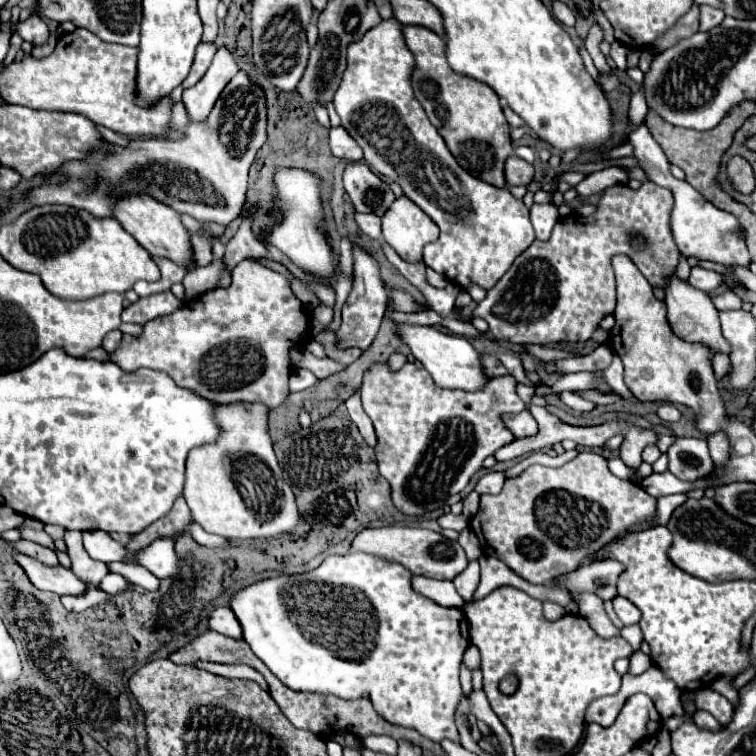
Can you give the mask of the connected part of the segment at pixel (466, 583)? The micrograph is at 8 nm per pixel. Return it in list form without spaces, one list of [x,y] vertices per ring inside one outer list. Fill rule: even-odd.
[[[473,561],[467,565],[465,571],[461,571],[455,579],[453,579],[453,585],[457,589],[457,593],[465,599],[465,601],[471,601],[477,587],[479,587],[479,563]]]

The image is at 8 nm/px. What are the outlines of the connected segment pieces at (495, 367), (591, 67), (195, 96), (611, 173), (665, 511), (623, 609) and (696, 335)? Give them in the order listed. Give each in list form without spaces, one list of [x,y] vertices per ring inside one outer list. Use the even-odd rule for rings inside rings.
[[[481,355],[481,359],[483,359],[485,371],[487,371],[487,375],[489,375],[489,377],[499,377],[499,375],[509,373],[509,371],[499,363],[499,359],[497,359],[497,357],[493,357],[493,355]]]
[[[584,47],[580,48],[579,53],[583,59],[584,65],[588,73],[593,77],[593,79],[595,79],[595,82],[597,83],[597,85],[599,85],[599,87],[601,87],[601,90],[606,94],[606,91],[603,89],[600,83],[598,70],[596,69],[591,56],[589,55],[589,53]]]
[[[225,45],[219,47],[205,77],[195,87],[189,87],[183,91],[183,103],[189,111],[189,119],[193,121],[205,119],[213,109],[213,103],[217,101],[219,93],[237,71],[239,71],[239,65],[233,57],[233,51]]]
[[[605,167],[601,171],[595,171],[591,175],[587,175],[579,185],[577,185],[577,193],[581,197],[589,197],[593,193],[599,193],[611,185],[617,183],[629,183],[629,171],[625,167]]]
[[[685,493],[681,495],[665,495],[657,499],[657,521],[653,525],[667,525],[671,513],[675,511],[675,507],[679,507],[683,501],[687,499]]]
[[[617,595],[613,599],[613,609],[615,609],[617,617],[623,621],[623,625],[633,625],[633,623],[639,623],[639,619],[641,619],[641,611],[621,595]]]
[[[671,273],[665,277],[665,305],[667,305],[667,319],[675,331],[677,337],[685,341],[699,341],[709,345],[711,351],[723,351],[729,353],[729,343],[721,335],[721,325],[719,325],[719,311],[715,309],[711,297],[699,289],[693,289],[687,281],[681,281],[677,273]]]

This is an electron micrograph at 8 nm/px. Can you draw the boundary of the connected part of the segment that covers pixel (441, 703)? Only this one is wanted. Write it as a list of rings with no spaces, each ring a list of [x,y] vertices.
[[[367,553],[331,555],[309,573],[283,575],[249,585],[235,593],[231,609],[243,627],[243,639],[251,651],[287,687],[305,693],[333,693],[341,699],[369,697],[373,709],[385,721],[411,727],[437,743],[443,739],[461,743],[455,711],[461,701],[459,667],[469,647],[469,623],[461,609],[443,607],[417,593],[411,579],[413,573],[403,565]]]

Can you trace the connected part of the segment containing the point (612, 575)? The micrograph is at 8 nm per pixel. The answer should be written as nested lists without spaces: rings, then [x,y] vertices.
[[[591,561],[591,563],[581,565],[573,573],[557,577],[553,585],[567,589],[571,593],[591,591],[597,597],[601,597],[603,601],[607,601],[617,595],[615,583],[617,583],[621,569],[623,565],[619,565],[617,561]]]

